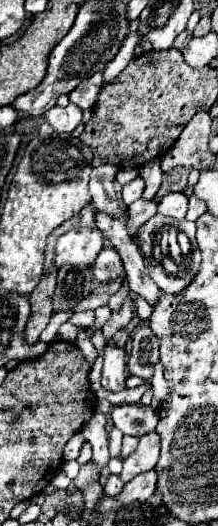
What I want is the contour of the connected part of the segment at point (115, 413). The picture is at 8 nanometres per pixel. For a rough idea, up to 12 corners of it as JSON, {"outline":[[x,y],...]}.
{"outline":[[111,407],[121,433],[141,437],[155,429],[153,407]]}

